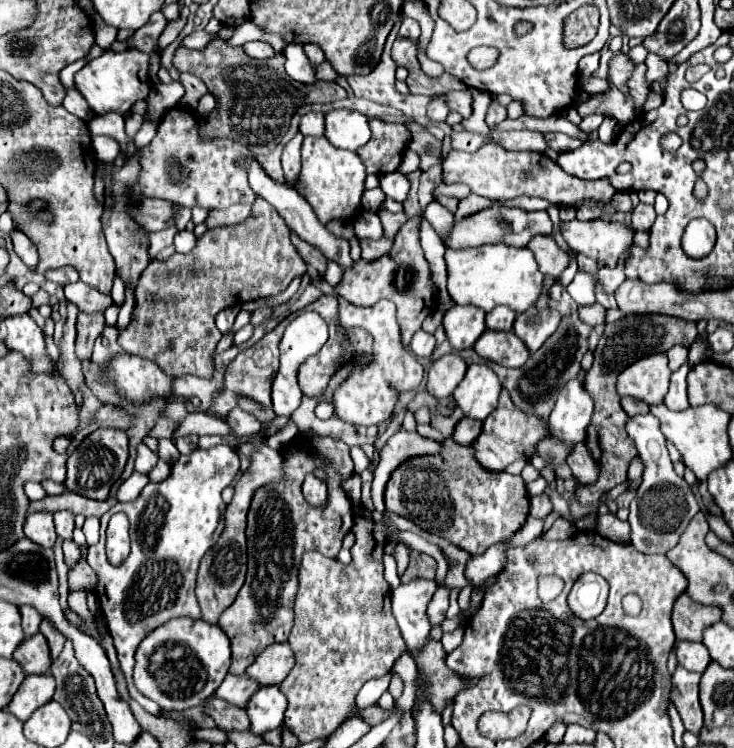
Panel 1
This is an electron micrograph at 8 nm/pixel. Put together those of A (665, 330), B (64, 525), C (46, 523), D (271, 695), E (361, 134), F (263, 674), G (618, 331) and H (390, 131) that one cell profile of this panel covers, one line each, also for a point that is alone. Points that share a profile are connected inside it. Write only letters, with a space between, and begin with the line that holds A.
A G
B
C
D
E
F
H

